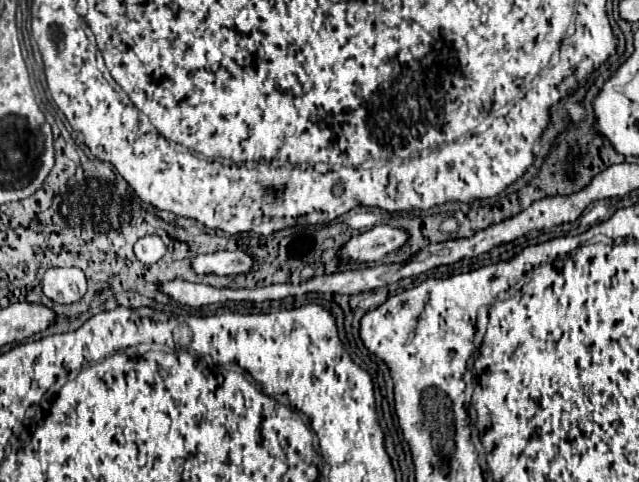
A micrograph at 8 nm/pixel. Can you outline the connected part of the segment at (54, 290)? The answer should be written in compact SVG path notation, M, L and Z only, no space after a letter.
M49 268L43 276L41 288L55 304L73 304L87 292L85 272L81 268Z

